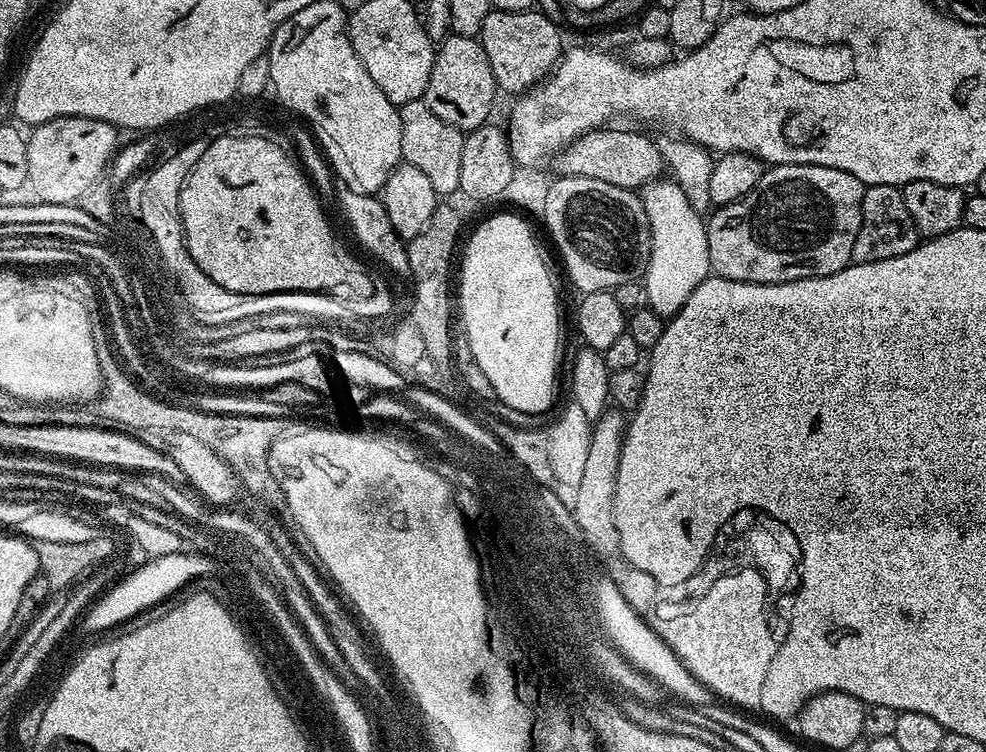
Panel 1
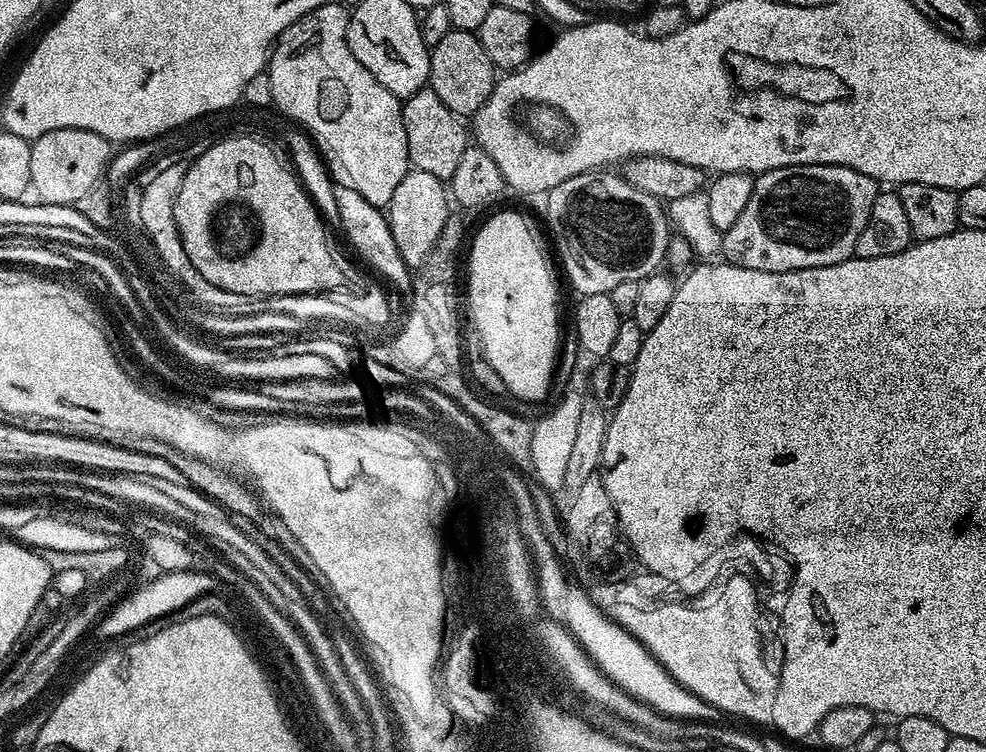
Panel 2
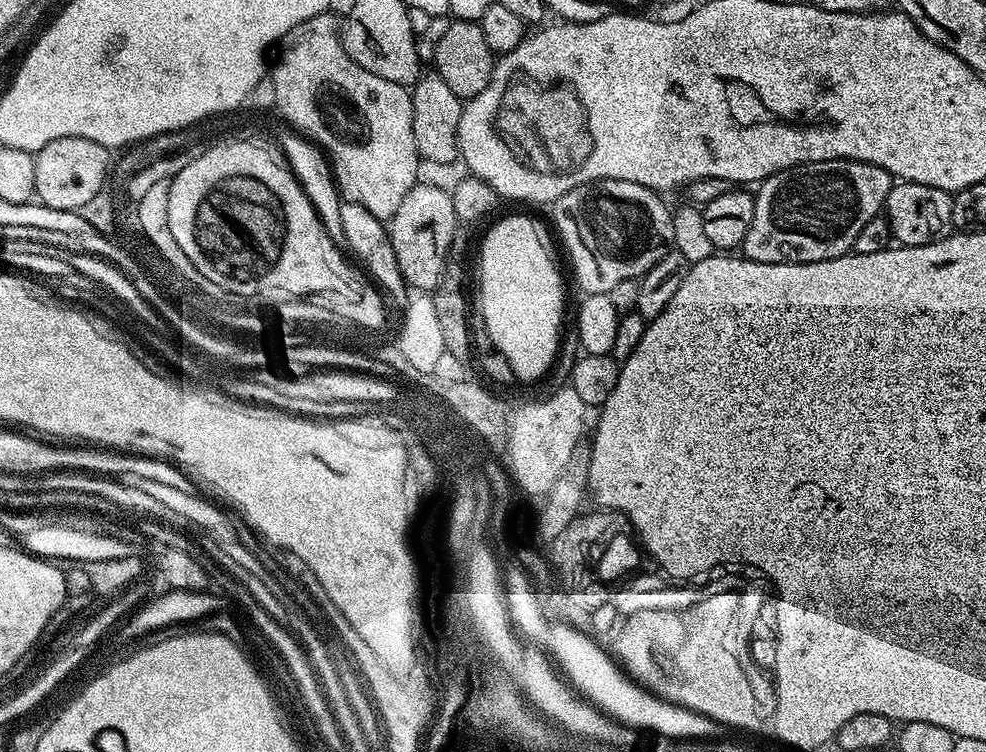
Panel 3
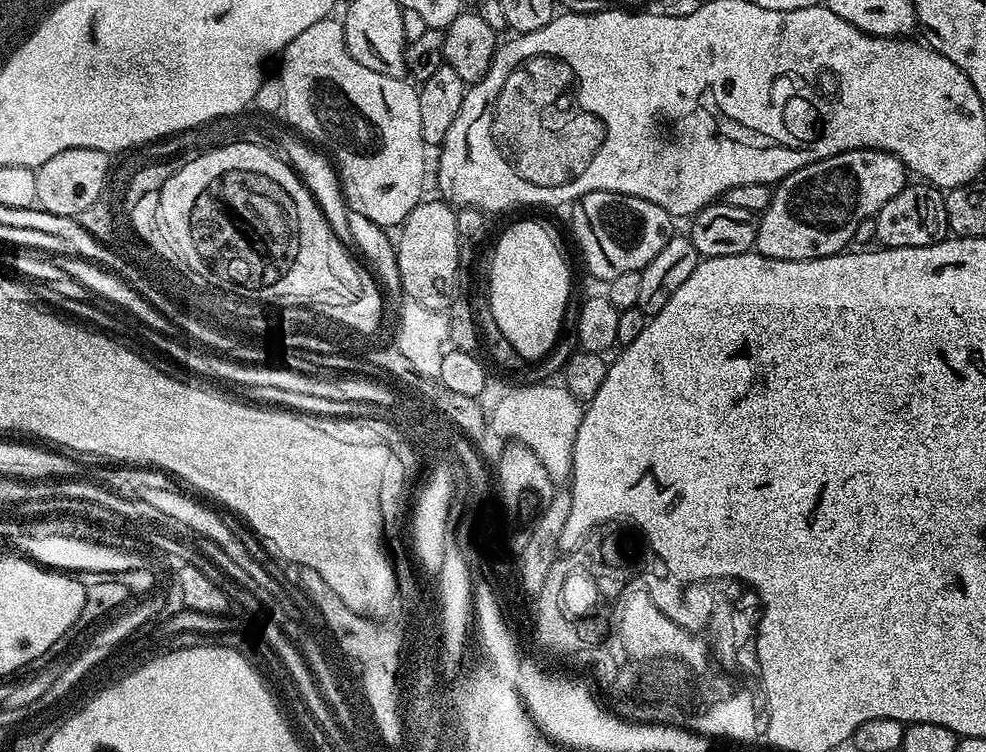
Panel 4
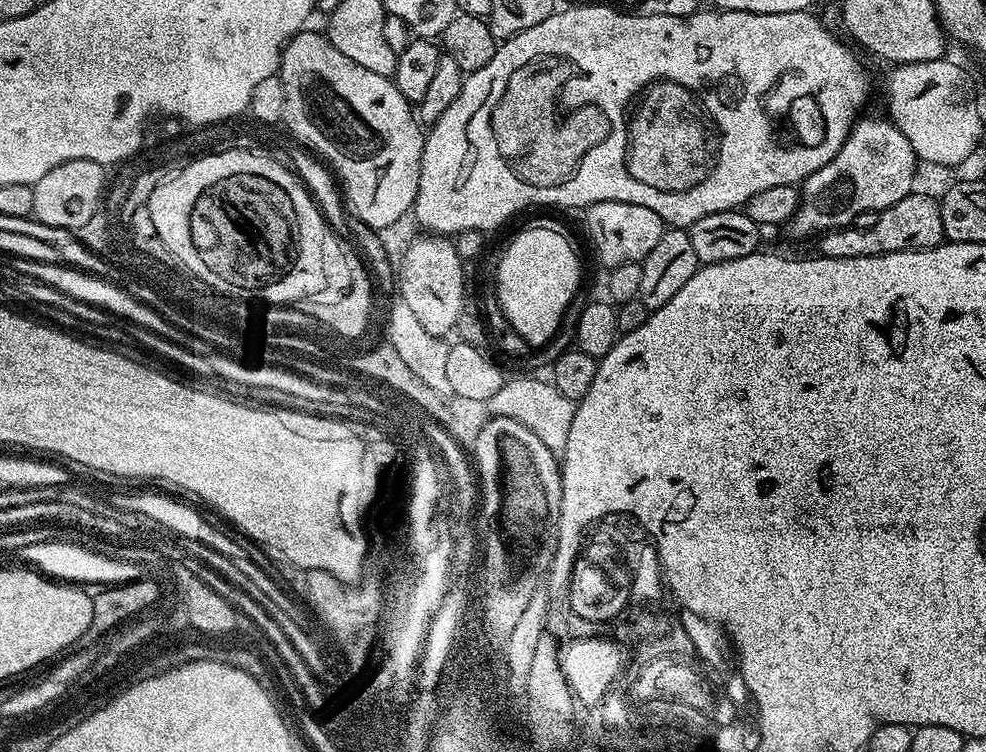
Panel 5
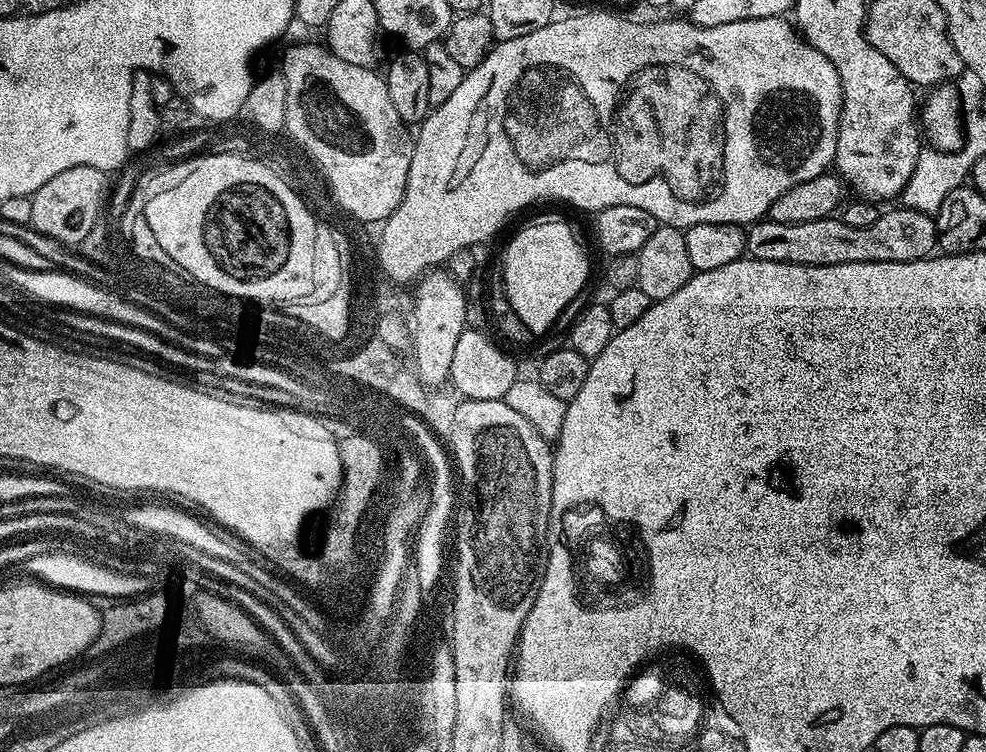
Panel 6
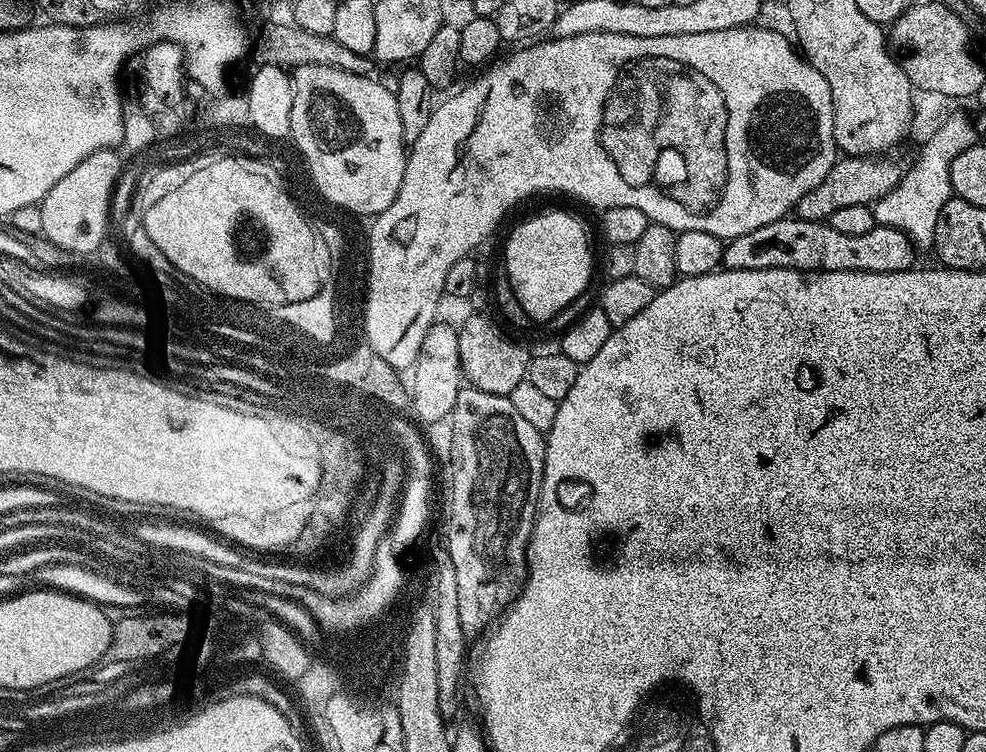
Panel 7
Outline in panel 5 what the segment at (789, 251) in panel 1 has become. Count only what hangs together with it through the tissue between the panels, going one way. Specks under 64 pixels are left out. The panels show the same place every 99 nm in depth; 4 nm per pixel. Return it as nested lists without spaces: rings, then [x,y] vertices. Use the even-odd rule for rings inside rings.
[[[857,119],[852,133],[846,142],[814,174],[802,181],[800,205],[786,225],[786,231],[792,236],[819,237],[835,228],[847,228],[852,225],[858,214],[867,211],[880,213],[894,202],[902,202],[917,187],[916,164],[918,157],[910,138],[891,119]]]

